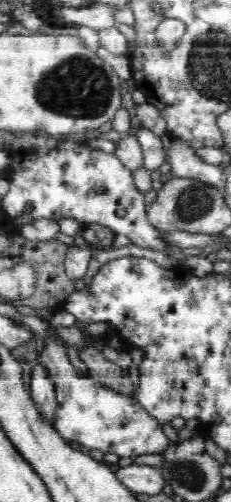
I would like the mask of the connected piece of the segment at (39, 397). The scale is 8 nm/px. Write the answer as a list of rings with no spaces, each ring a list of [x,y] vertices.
[[[38,362],[32,368],[32,375],[30,378],[31,398],[34,399],[34,403],[38,406],[38,410],[42,411],[47,420],[53,423],[56,411],[56,393],[53,381],[49,379],[47,367]]]

